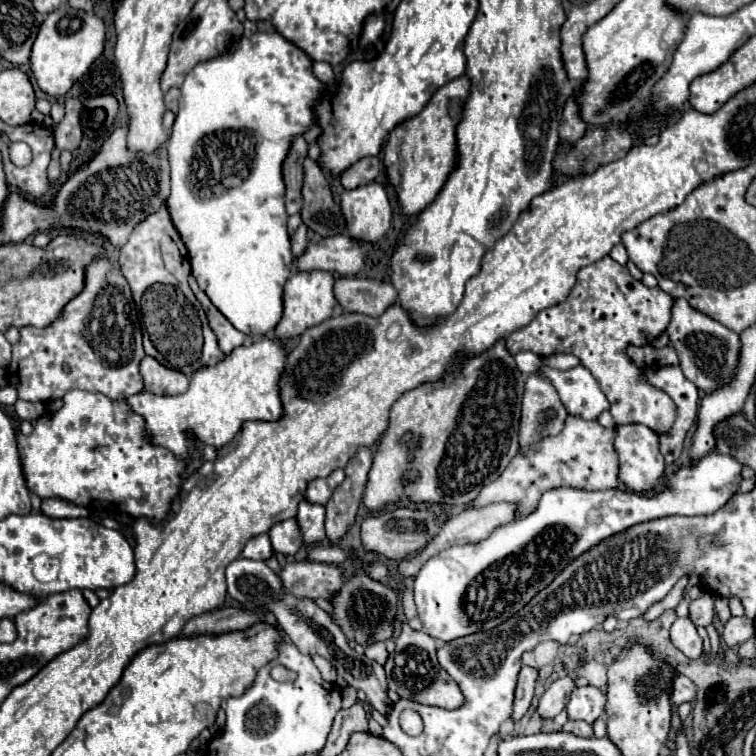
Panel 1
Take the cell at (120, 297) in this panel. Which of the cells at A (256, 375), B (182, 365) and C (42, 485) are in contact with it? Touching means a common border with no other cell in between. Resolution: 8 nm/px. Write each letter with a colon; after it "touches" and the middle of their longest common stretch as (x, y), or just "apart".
A: touches (134, 394)
B: touches (136, 307)
C: touches (93, 391)

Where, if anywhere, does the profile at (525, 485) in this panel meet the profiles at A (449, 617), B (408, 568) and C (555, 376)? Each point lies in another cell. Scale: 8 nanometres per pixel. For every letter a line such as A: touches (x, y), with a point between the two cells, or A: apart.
A: touches (566, 487)
B: touches (499, 501)
C: touches (582, 417)

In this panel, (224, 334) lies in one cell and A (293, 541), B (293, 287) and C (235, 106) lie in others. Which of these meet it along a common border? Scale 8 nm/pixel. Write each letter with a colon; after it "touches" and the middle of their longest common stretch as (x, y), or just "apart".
A: apart
B: apart
C: touches (217, 308)

